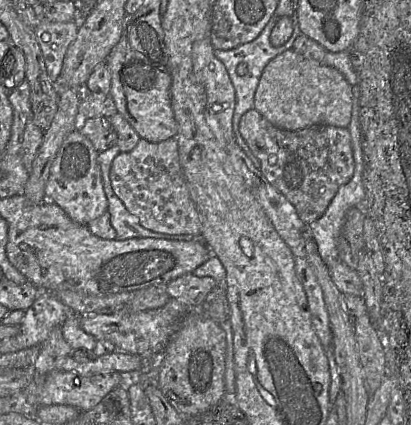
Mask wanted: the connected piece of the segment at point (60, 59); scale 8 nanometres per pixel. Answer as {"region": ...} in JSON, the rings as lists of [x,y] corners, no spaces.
{"region":[[[46,18],[35,29],[50,80],[56,83],[69,46],[75,40],[80,20],[53,22]]]}

